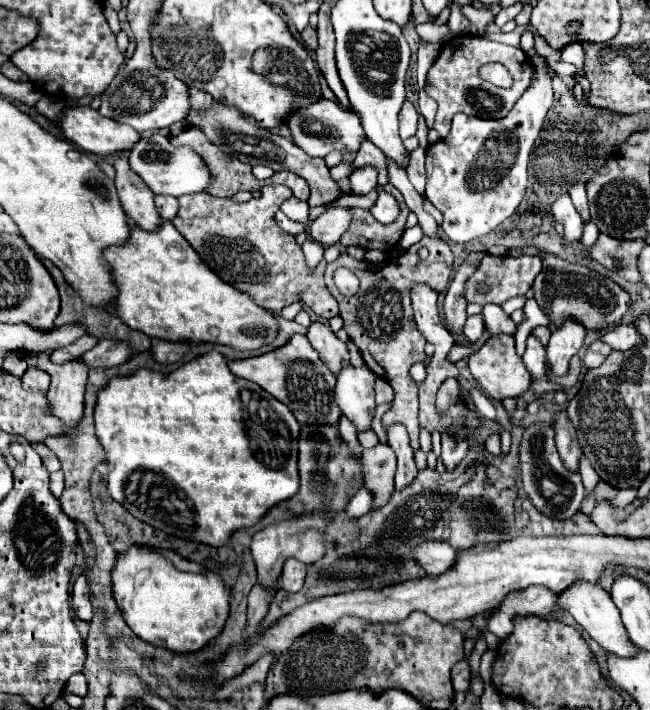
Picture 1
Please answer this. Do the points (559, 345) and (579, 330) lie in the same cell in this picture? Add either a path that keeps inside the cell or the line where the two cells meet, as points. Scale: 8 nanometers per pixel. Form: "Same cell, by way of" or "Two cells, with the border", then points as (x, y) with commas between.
Same cell, by way of (566, 335)

